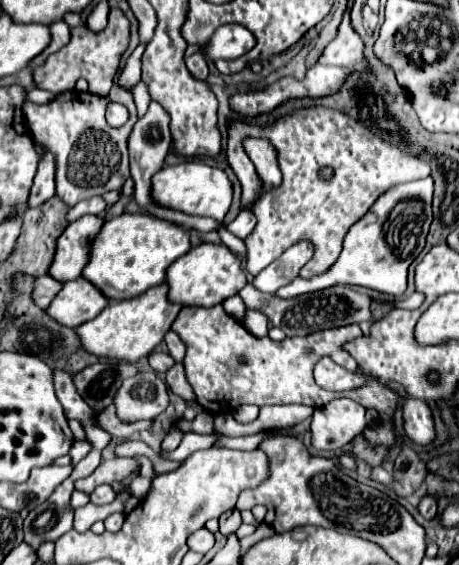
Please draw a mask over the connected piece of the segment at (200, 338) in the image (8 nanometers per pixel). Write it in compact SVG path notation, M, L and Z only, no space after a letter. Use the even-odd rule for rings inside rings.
M221 305L215 307L183 307L179 317L173 323L173 331L185 341L187 355L183 359L187 381L197 395L197 403L215 413L231 413L237 405L253 403L253 405L287 405L301 403L311 407L323 407L329 401L345 395L367 409L375 409L383 421L393 423L397 411L397 393L379 383L369 383L361 391L345 391L333 393L321 389L313 379L313 365L323 357L331 355L338 365L355 372L356 361L341 345L355 337L361 337L359 325L347 325L339 329L311 333L307 337L287 337L283 341L271 341L269 337L253 337L237 319L225 313ZM239 357L245 357L245 363L239 363Z

